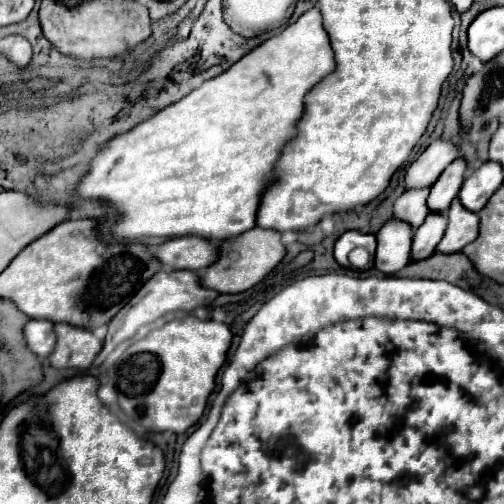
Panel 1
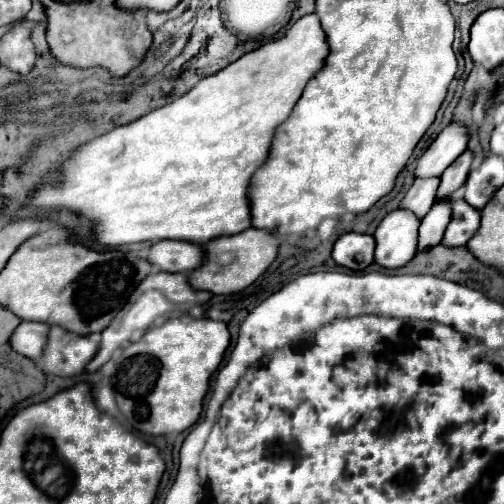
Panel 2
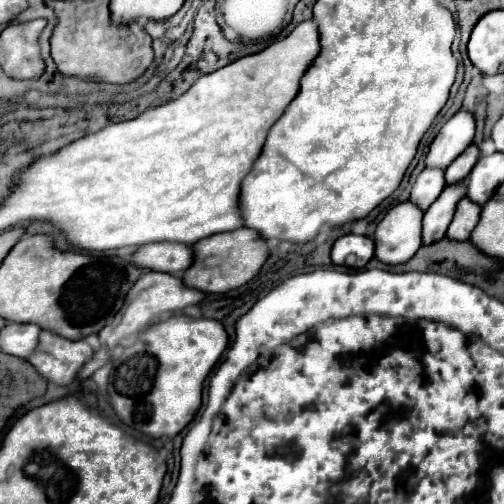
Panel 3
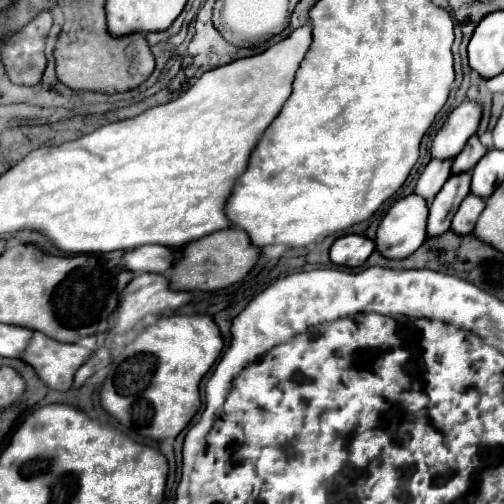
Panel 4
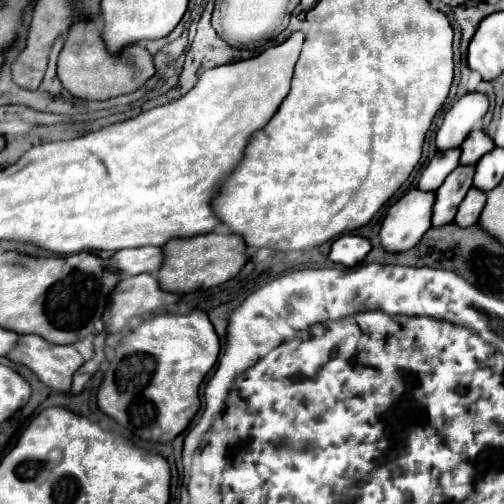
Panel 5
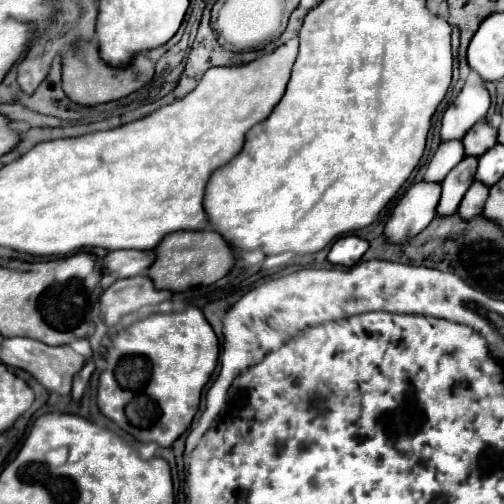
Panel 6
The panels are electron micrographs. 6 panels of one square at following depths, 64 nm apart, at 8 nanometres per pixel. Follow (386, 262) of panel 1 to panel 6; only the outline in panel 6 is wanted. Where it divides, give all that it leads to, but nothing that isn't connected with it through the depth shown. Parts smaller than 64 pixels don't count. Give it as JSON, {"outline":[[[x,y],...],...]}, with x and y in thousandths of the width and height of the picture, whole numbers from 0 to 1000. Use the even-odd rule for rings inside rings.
{"outline":[[[825,361],[786,405],[778,433],[766,440],[766,472],[778,480],[802,480],[841,456],[865,429],[865,405],[873,397],[873,365]]]}

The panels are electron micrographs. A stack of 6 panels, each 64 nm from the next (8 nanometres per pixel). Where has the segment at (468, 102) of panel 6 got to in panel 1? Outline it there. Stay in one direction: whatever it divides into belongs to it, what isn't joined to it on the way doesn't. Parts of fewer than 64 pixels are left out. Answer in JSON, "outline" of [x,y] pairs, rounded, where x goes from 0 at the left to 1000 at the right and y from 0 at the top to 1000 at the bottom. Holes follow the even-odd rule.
{"outline":[[[889,274],[861,278],[825,321],[813,325],[806,341],[806,373],[833,373],[853,369],[869,357],[869,349],[881,341],[881,333],[901,321],[913,306],[909,286],[901,286]]]}

